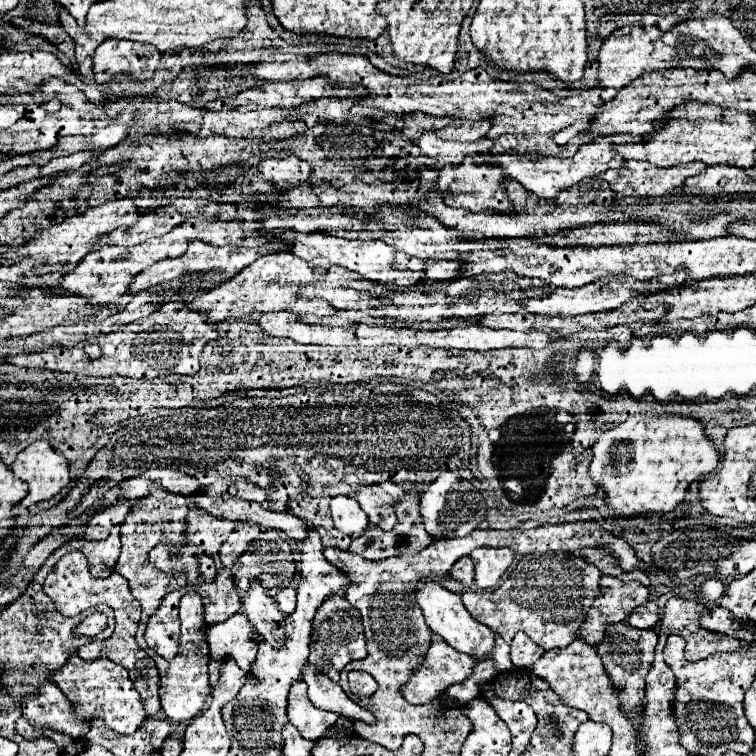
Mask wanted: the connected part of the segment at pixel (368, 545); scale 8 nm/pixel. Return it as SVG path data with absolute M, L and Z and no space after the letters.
M407 493L403 497L403 501L399 503L399 523L395 525L395 529L391 529L389 533L385 533L383 529L371 527L369 533L361 535L359 539L353 539L349 545L351 553L361 555L367 561L381 561L387 557L399 557L399 555L411 555L411 553L419 553L421 549L425 549L429 543L433 543L433 537L429 537L425 533L425 527L421 525L421 515L417 509L417 495Z

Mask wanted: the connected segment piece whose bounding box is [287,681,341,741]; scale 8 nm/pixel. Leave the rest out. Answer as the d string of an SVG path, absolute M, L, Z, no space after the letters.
M295 681L289 689L287 717L299 729L299 733L309 741L317 741L321 733L325 733L325 729L329 729L337 719L341 719L337 713L313 707L313 703L307 697L303 681Z

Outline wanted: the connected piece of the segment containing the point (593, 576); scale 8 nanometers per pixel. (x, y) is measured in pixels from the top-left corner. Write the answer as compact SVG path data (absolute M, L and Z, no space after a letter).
M525 555L499 589L467 591L461 597L471 617L499 633L505 643L511 643L517 631L525 631L539 647L549 651L567 647L575 639L577 627L599 595L599 579L599 569L577 555Z

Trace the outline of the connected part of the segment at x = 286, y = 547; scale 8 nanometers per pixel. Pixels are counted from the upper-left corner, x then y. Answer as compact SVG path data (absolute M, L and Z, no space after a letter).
M265 531L263 541L249 545L247 553L233 565L233 575L237 579L259 581L265 589L287 585L293 581L295 573L293 549L279 531Z

